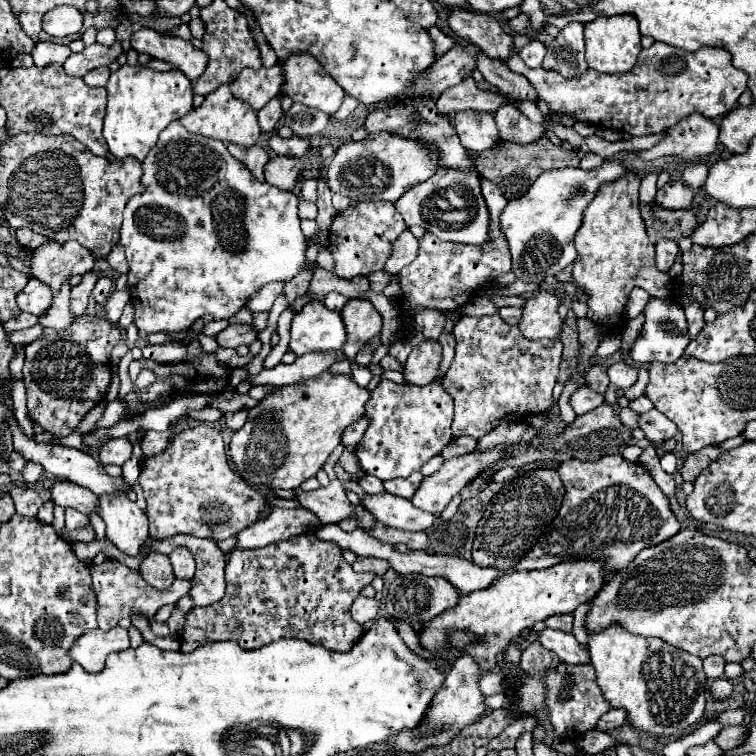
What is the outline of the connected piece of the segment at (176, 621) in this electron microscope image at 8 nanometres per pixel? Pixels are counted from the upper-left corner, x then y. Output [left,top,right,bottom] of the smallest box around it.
[166,605,184,637]

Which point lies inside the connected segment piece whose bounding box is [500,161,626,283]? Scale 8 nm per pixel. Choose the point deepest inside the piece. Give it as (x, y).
(539, 227)

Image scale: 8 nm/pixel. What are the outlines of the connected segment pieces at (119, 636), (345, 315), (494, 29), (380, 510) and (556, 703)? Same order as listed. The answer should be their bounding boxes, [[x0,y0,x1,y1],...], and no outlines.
[[70,627,130,673],[342,299,382,364],[448,9,512,59],[360,493,434,531],[544,663,610,739]]

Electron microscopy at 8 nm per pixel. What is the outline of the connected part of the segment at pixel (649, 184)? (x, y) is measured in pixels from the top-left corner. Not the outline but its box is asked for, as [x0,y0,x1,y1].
[640,173,658,203]

